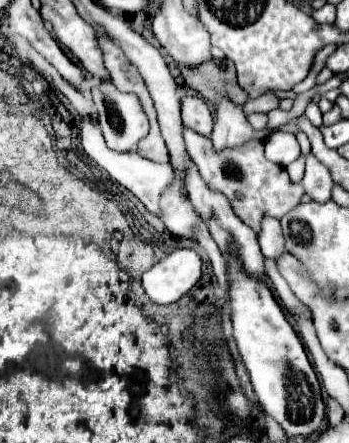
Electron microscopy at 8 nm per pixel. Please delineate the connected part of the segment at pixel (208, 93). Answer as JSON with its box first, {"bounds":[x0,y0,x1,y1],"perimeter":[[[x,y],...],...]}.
{"bounds":[181,60,247,104],"perimeter":[[[211,60],[199,68],[181,68],[181,76],[185,84],[199,92],[205,100],[213,100],[215,96],[225,96],[235,104],[247,102],[247,92],[237,84],[235,66],[231,60]]]}

